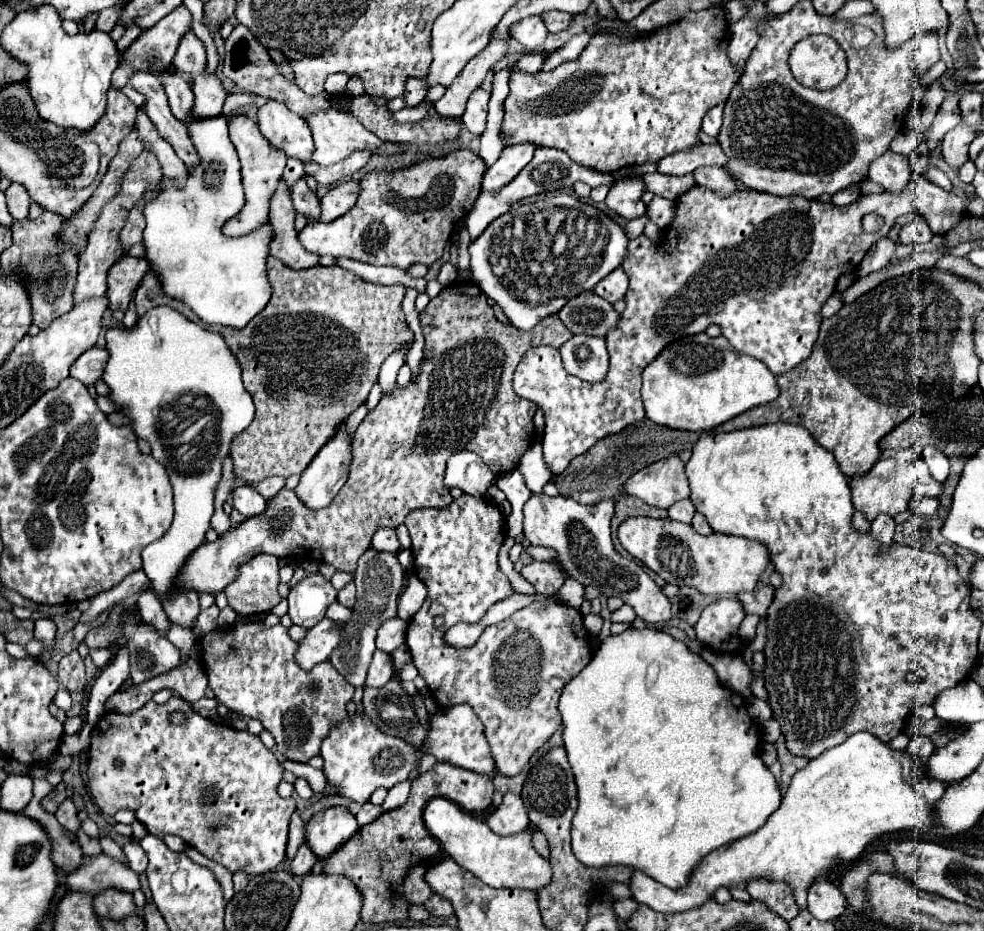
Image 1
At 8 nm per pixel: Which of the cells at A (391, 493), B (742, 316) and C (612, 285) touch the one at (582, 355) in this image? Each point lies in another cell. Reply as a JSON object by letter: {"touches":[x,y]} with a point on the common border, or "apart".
{"A":{"touches":[567,340]},"B":{"touches":[579,376]},"C":"apart"}

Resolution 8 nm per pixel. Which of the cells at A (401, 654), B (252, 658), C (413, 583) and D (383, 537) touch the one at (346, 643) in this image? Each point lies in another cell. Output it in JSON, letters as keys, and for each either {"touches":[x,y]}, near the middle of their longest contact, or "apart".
{"A":"apart","B":{"touches":[341,674]},"C":{"touches":[397,601]},"D":{"touches":[383,551]}}

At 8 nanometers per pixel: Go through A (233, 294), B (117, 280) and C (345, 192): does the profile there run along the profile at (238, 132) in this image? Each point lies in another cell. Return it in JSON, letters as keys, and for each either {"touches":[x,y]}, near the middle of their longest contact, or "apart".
{"A":{"touches":[243,191]},"B":"apart","C":"apart"}

